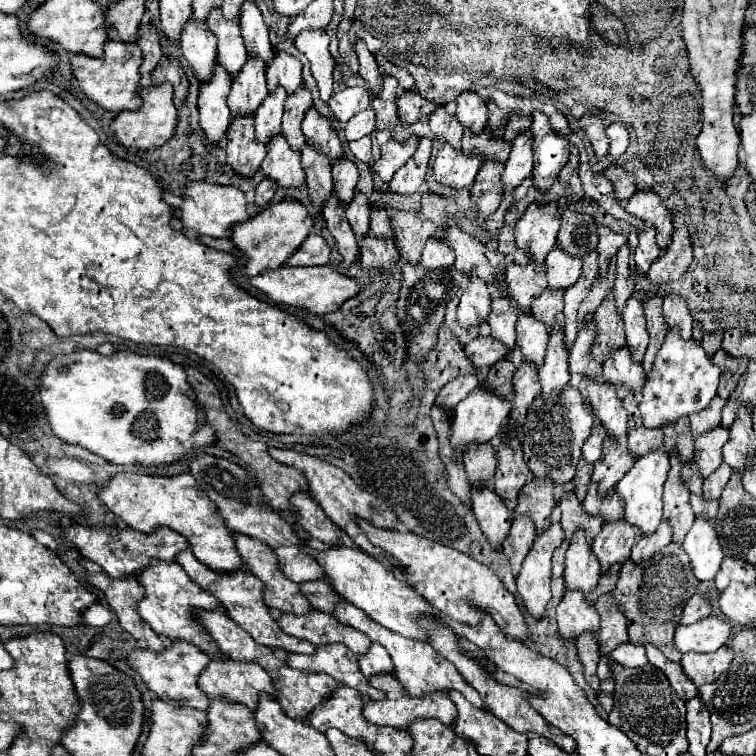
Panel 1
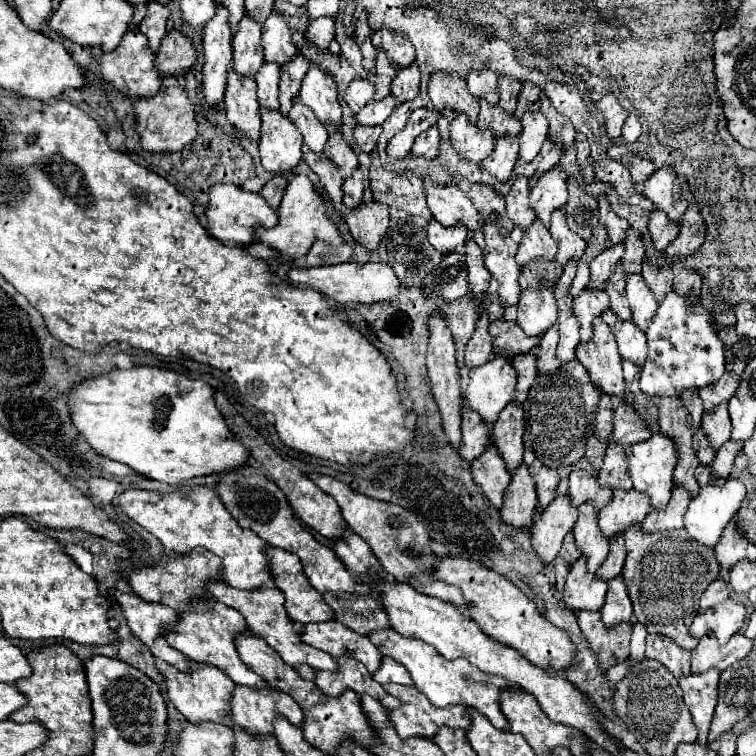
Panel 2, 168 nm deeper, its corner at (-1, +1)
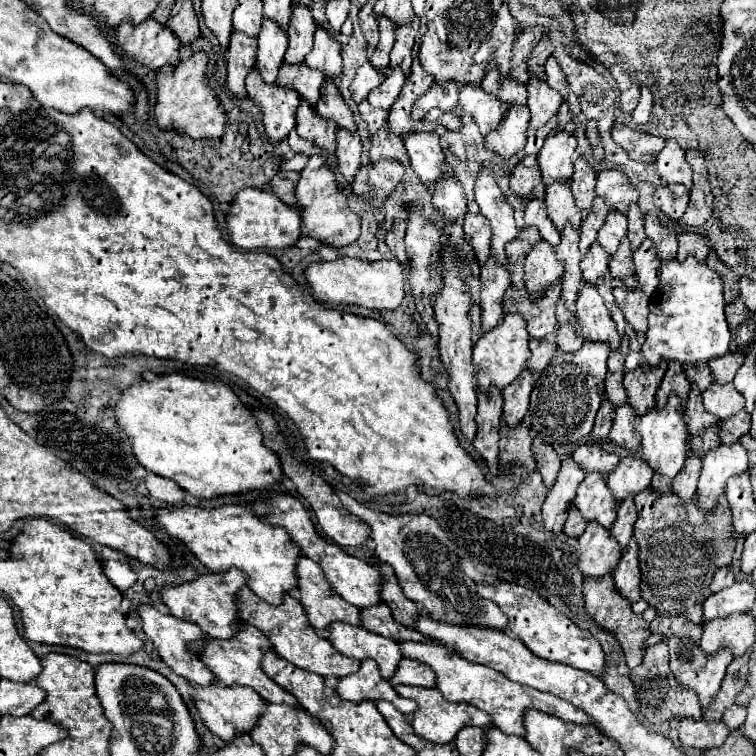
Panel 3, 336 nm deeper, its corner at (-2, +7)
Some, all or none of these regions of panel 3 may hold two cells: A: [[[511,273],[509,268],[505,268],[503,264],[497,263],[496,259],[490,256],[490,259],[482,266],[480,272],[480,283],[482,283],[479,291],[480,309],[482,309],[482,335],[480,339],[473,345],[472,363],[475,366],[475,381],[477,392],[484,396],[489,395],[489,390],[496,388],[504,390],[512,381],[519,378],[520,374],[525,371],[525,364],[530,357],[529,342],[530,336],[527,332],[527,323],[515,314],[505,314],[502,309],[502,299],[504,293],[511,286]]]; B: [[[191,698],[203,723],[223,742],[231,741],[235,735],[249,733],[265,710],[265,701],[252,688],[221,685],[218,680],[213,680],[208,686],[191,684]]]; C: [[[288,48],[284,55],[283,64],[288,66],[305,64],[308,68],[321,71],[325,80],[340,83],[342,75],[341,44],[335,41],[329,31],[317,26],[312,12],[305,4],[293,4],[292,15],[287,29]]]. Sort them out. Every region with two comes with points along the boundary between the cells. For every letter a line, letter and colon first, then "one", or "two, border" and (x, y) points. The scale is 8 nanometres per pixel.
A: two, border (505, 314), (495, 326), (482, 334)
B: one
C: two, border (317, 26), (312, 35), (312, 48), (302, 61), (303, 63)

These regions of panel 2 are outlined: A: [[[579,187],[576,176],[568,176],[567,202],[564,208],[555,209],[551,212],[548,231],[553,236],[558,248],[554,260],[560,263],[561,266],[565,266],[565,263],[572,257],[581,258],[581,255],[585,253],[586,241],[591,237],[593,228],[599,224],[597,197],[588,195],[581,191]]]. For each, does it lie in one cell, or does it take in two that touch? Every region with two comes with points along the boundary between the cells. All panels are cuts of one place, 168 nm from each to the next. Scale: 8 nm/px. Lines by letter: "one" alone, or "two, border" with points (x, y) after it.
A: two, border (564, 208), (566, 224), (585, 242)

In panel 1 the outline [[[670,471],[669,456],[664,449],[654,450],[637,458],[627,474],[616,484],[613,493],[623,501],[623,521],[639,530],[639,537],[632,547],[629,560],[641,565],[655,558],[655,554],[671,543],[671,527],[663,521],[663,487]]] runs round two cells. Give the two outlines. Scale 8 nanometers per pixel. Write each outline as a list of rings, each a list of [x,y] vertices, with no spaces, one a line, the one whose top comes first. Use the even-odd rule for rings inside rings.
[[[664,449],[637,458],[627,474],[616,484],[613,493],[623,501],[623,521],[635,526],[641,537],[649,537],[658,529],[663,513],[663,487],[670,471],[669,456]]]
[[[660,521],[658,529],[649,537],[639,536],[632,547],[629,560],[634,565],[641,565],[655,558],[655,554],[665,549],[671,543],[671,527],[667,521]]]

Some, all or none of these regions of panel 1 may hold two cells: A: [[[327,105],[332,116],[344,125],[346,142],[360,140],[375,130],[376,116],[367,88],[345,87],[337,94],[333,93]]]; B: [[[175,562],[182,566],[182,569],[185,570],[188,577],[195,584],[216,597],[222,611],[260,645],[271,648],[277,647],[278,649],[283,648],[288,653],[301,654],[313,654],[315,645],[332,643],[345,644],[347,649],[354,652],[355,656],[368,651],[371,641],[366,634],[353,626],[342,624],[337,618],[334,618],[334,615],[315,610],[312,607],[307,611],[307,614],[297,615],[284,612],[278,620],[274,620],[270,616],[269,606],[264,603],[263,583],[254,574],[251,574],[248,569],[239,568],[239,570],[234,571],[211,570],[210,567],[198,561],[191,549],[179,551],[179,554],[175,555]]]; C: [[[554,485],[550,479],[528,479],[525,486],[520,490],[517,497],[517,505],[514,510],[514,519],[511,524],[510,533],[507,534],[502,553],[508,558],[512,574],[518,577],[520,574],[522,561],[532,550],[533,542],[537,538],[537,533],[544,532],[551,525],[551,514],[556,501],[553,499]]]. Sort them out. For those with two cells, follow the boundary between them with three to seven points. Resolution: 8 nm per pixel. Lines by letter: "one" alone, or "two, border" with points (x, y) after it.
A: two, border (370, 107), (358, 111), (344, 125)
B: two, border (277, 620), (277, 625), (283, 631), (299, 639), (306, 639), (314, 645)
C: two, border (514, 517), (526, 515), (537, 532)

